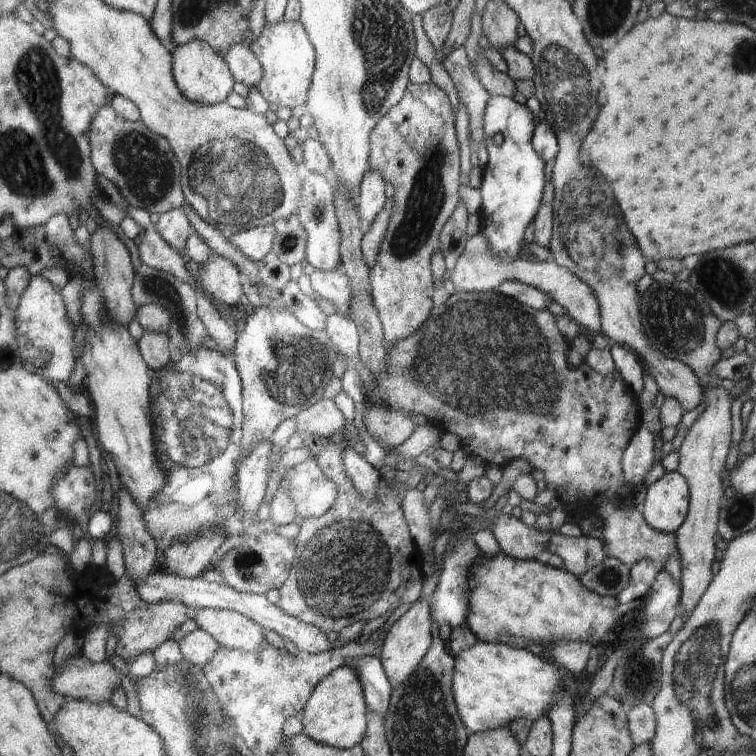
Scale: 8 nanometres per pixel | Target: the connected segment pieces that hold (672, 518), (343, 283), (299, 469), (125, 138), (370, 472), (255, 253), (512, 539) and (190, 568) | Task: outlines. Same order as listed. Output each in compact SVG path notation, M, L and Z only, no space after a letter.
M678 471L666 472L647 487L642 512L649 525L660 532L675 533L687 518L688 481Z
M315 269L309 276L310 285L315 294L332 301L337 306L340 315L347 315L349 312L349 280L343 270L323 271Z
M314 457L298 462L278 478L280 487L286 487L294 501L295 513L303 519L320 518L336 502L338 487L324 475Z
M110 105L94 115L94 128L89 129L90 144L94 144L94 168L116 185L131 207L161 214L187 206L181 188L181 166L166 137L150 132L141 121L124 120Z
M344 445L342 458L346 474L353 481L353 485L358 489L358 492L361 492L363 497L372 498L373 492L379 483L381 473L352 447Z
M271 225L252 227L232 233L227 241L256 264L271 252L273 232Z
M498 514L492 532L499 544L499 550L519 559L536 559L536 554L544 552L552 532L528 528L519 518Z
M203 533L200 539L174 543L159 555L159 566L164 566L173 575L193 579L200 577L213 566L212 556L224 542L219 533Z

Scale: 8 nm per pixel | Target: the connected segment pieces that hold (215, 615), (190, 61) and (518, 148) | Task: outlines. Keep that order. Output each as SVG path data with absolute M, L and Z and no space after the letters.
M202 607L195 611L193 619L219 645L229 649L252 652L268 643L258 623L232 609Z
M191 40L189 43L177 45L172 50L173 76L176 78L177 87L190 101L211 105L226 101L226 96L232 92L232 76L229 65L218 56L217 51L206 41Z
M489 97L483 129L488 162L483 168L480 183L482 207L478 216L482 220L481 232L488 238L491 250L500 258L516 258L524 230L528 222L537 215L538 207L541 207L541 200L544 198L547 183L544 177L545 160L533 147L532 112L513 97Z

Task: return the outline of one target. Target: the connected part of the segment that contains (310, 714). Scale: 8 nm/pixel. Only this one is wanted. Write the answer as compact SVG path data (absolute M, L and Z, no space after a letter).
M342 665L335 668L328 676L314 687L305 711L300 713L303 733L320 744L349 749L360 744L368 727L368 705L364 689L352 666Z

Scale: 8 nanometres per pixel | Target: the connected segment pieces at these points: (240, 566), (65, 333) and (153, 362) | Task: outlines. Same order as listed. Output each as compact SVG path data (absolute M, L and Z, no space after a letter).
M262 533L258 537L249 537L249 542L241 544L239 547L231 548L220 558L214 569L224 578L223 582L233 586L238 592L254 593L266 595L272 588L280 588L281 584L289 577L289 570L294 562L295 542L287 539L278 533Z
M41 275L30 277L30 284L24 293L17 310L17 335L21 345L21 353L26 368L34 374L46 379L53 385L70 380L70 372L74 370L74 356L72 356L72 332L75 332L73 321L69 319L68 309L65 308L65 300L61 293L57 291Z
M144 331L138 339L144 363L150 368L166 370L170 366L170 333Z

